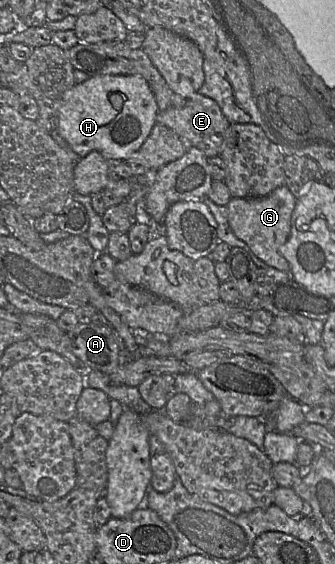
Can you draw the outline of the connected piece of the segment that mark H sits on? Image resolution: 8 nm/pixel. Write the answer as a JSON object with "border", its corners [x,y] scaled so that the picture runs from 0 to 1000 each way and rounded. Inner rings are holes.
{"border":[[[272,135],[194,165],[167,195],[167,234],[242,280],[290,268],[316,284],[346,287],[418,266],[469,218],[472,200],[454,158],[424,135]]]}

